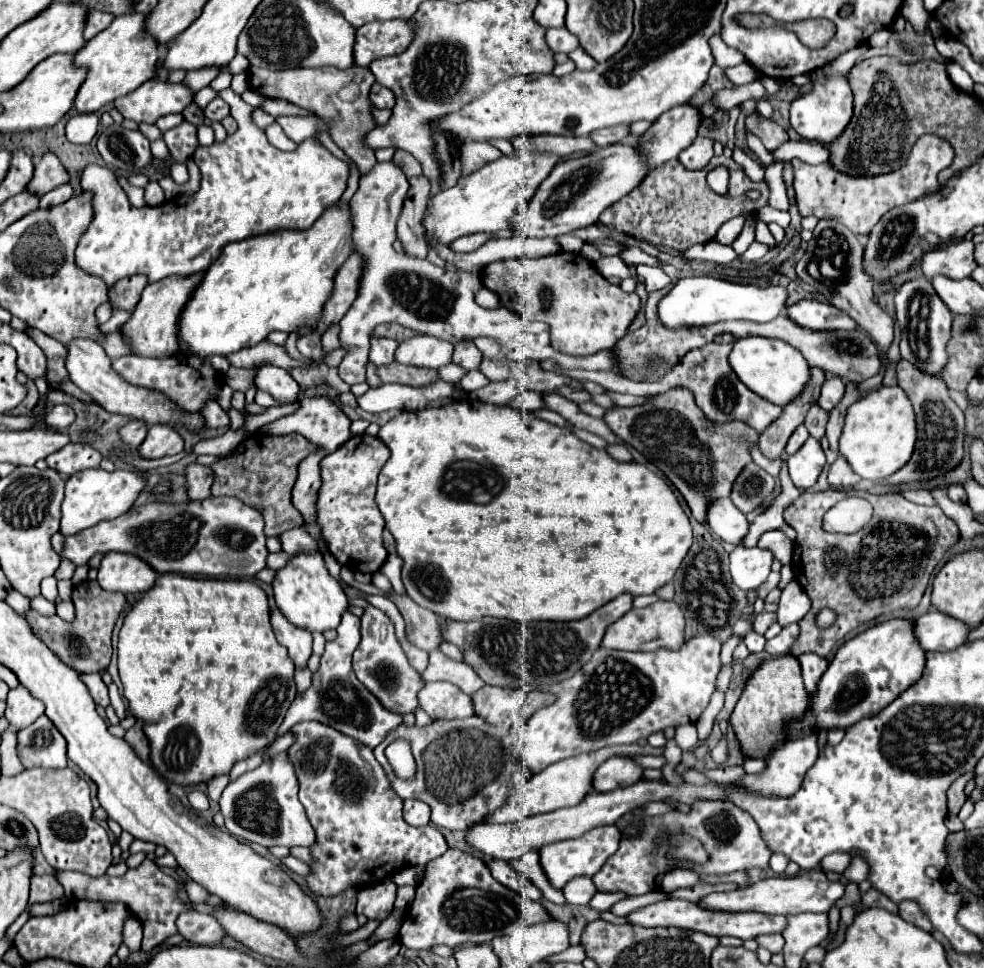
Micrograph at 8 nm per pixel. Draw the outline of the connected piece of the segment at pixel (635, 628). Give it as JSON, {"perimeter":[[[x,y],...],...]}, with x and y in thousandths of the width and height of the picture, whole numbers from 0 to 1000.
{"perimeter":[[[667,621],[654,629],[640,629],[624,646],[616,650],[612,666],[630,673],[669,673],[691,670],[695,662],[695,633],[685,621]]]}

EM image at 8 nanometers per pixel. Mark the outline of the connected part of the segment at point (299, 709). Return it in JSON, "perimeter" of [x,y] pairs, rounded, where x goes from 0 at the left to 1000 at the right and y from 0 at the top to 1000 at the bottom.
{"perimeter":[[[356,625],[350,631],[348,642],[341,652],[343,652],[343,658],[339,662],[331,664],[331,673],[327,677],[325,689],[317,699],[317,710],[309,718],[305,718],[297,724],[297,728],[283,753],[283,759],[291,759],[299,749],[303,749],[307,745],[325,745],[380,774],[392,761],[392,757],[396,753],[407,749],[409,741],[404,737],[388,730],[388,726],[360,697],[358,675],[366,662],[366,639],[356,631]]]}

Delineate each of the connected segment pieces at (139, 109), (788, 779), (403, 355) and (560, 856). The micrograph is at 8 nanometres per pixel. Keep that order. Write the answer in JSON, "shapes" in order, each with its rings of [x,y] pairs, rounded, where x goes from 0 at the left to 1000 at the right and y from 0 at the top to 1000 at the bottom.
{"shapes":[[[[148,84],[134,96],[116,104],[118,113],[138,127],[159,127],[161,121],[171,117],[185,117],[189,108],[193,108],[197,98],[185,86],[169,86],[169,84]]],[[[829,759],[805,763],[791,772],[778,788],[776,799],[758,801],[752,809],[768,819],[780,821],[807,821],[813,815],[815,803],[831,784]]],[[[423,346],[419,350],[407,352],[407,358],[402,361],[402,373],[419,379],[447,381],[459,375],[459,365],[461,354],[439,346]]],[[[614,852],[608,856],[602,856],[600,861],[596,861],[593,865],[587,867],[575,867],[563,873],[553,873],[547,881],[549,881],[549,894],[559,910],[561,916],[571,918],[575,914],[575,910],[579,910],[581,906],[589,906],[589,904],[598,904],[602,906],[604,902],[608,902],[612,898],[612,894],[616,892],[616,887],[628,877],[630,871],[630,858],[626,856],[626,852]]]]}

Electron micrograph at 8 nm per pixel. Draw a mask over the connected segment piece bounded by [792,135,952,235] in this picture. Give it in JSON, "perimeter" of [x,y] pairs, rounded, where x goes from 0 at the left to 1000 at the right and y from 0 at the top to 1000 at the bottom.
{"perimeter":[[[949,139],[935,142],[929,148],[923,166],[915,175],[896,181],[862,181],[852,177],[846,168],[821,170],[815,164],[805,164],[811,216],[817,224],[819,222],[827,222],[831,226],[843,224],[866,237],[866,241],[870,243],[872,241],[882,243],[884,237],[892,230],[892,226],[907,214],[927,210],[943,199],[951,199],[955,195],[951,181],[953,177],[961,175],[965,166],[967,166],[965,150],[961,150],[961,146]]]}

